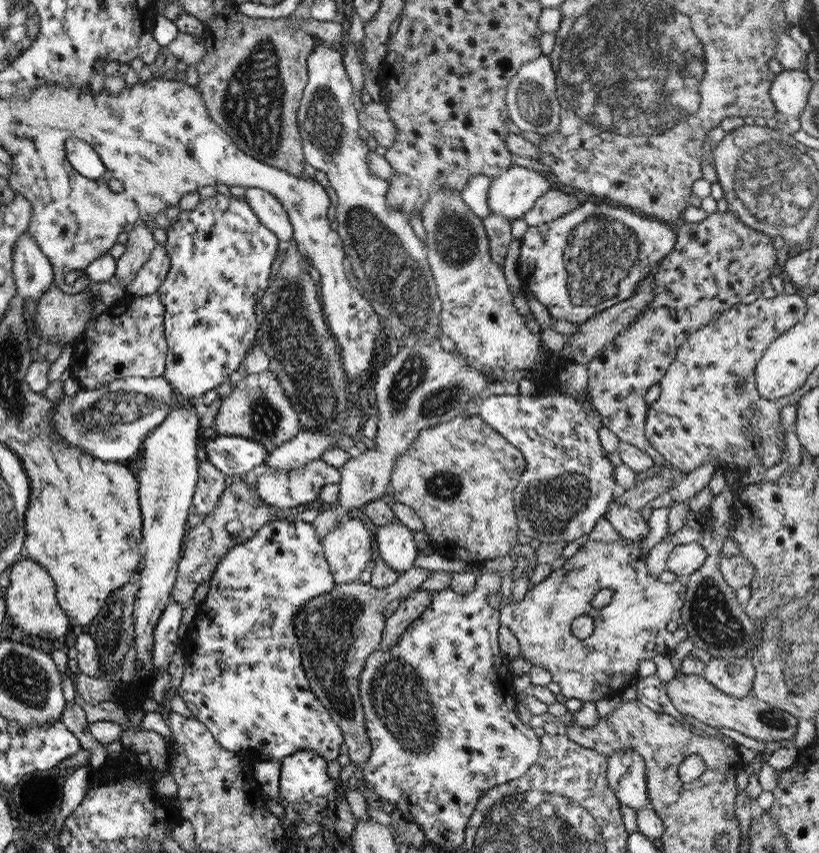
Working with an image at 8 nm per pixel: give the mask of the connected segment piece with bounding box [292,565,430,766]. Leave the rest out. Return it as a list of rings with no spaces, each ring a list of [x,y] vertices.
[[[412,565],[403,570],[396,581],[385,588],[373,588],[369,583],[360,580],[347,584],[334,585],[319,596],[314,596],[295,613],[293,630],[300,649],[300,665],[307,677],[309,688],[321,706],[327,711],[331,720],[341,729],[344,746],[347,746],[350,763],[361,766],[371,756],[369,738],[365,733],[362,706],[358,695],[358,682],[360,670],[365,664],[368,654],[376,652],[380,648],[382,630],[384,629],[383,609],[391,600],[404,599],[412,591],[417,591],[419,584],[429,576],[430,570]]]

